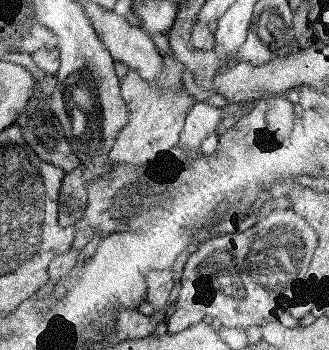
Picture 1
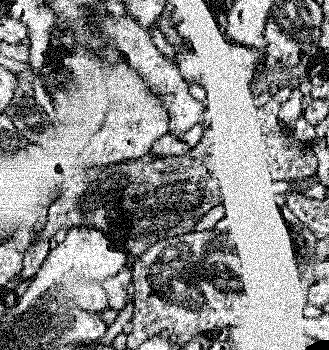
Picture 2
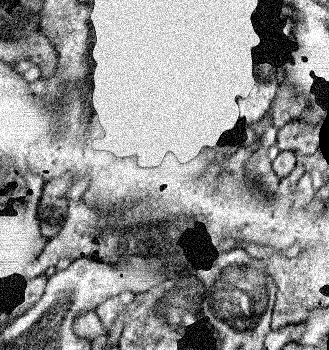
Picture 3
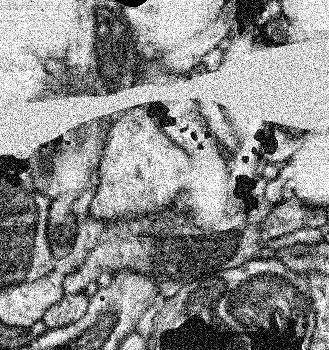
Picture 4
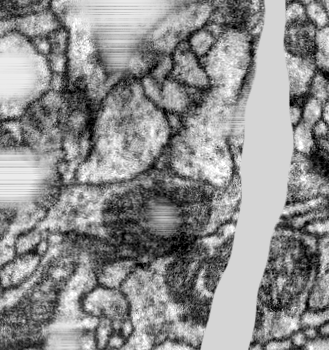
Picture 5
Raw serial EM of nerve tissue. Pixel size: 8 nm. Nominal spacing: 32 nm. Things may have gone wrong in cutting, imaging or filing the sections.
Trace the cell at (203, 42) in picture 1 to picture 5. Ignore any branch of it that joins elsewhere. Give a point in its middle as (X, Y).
(200, 42)

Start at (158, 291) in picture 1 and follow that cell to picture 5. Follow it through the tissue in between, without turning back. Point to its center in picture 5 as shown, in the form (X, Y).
(117, 272)

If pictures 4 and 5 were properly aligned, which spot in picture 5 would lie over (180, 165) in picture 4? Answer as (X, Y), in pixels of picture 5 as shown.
(160, 124)

